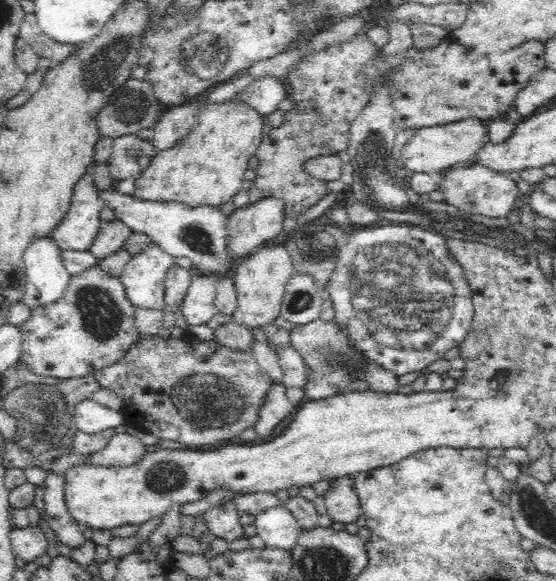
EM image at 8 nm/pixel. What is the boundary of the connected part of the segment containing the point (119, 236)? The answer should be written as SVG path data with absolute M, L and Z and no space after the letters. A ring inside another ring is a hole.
M114 218L101 224L98 234L95 236L91 247L88 249L90 254L98 261L117 253L122 249L125 240L133 233L122 221Z

